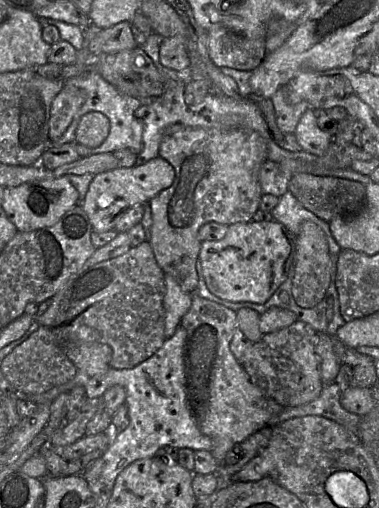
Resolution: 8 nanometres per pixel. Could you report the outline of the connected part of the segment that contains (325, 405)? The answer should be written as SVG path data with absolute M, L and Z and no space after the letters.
M333 382L323 385L321 393L314 401L292 408L284 408L275 419L269 422L273 426L286 420L305 416L321 416L343 426L348 432L357 435L361 417L347 412L340 405L340 386Z

